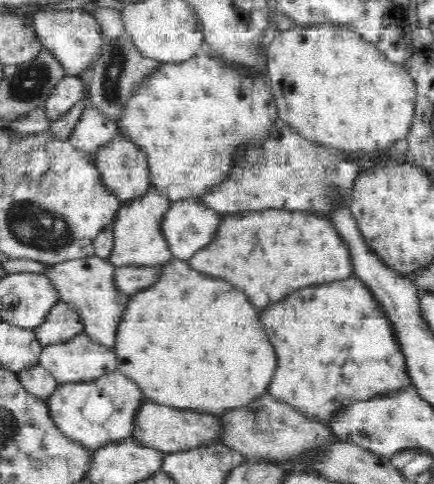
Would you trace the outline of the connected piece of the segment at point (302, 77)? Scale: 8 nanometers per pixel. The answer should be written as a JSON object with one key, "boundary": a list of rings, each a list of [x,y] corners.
{"boundary":[[[331,24],[318,27],[295,25],[291,30],[278,32],[267,50],[265,66],[278,104],[279,118],[308,140],[342,148],[344,154],[350,152],[354,157],[374,156],[374,152],[390,152],[390,148],[398,148],[412,131],[417,98],[412,77],[401,65],[389,62],[374,44],[348,28]]]}

